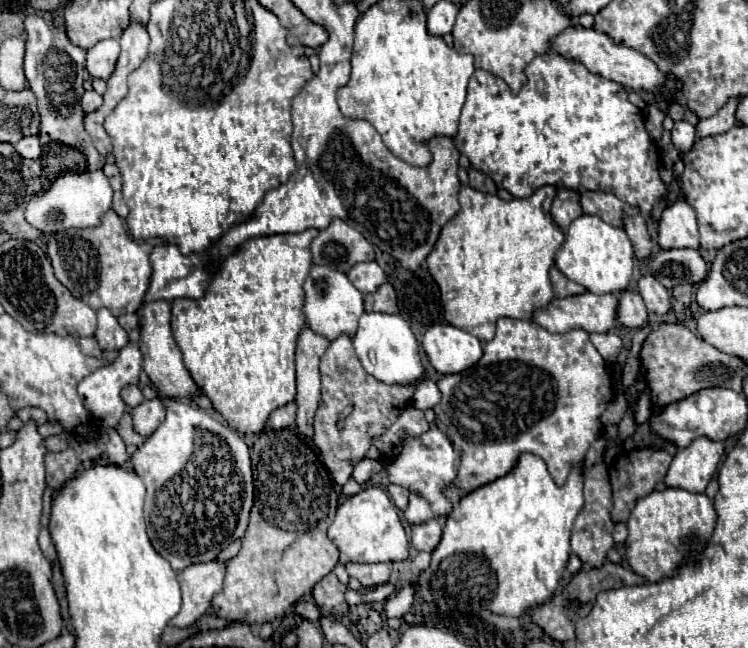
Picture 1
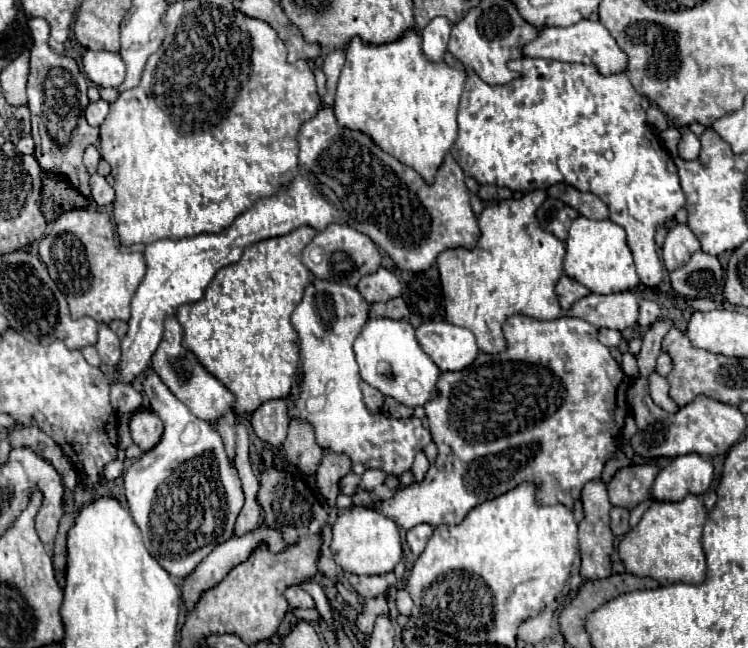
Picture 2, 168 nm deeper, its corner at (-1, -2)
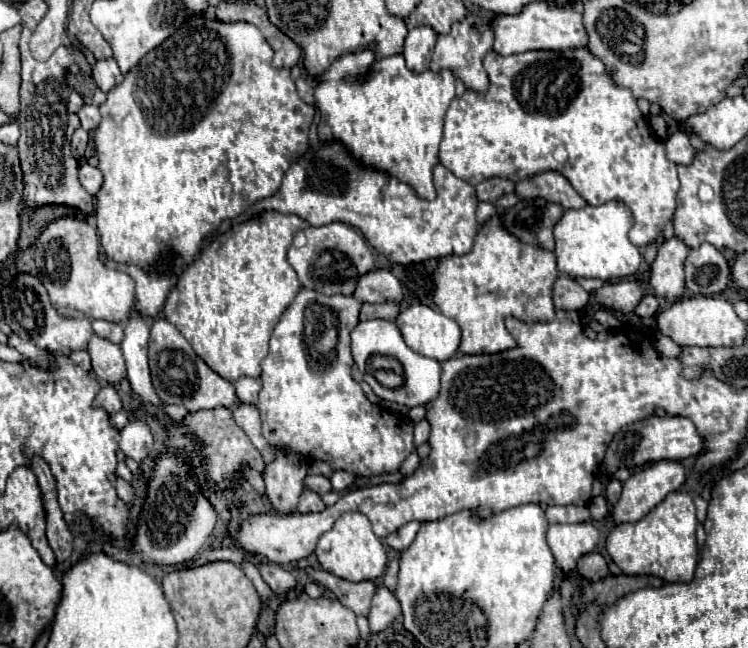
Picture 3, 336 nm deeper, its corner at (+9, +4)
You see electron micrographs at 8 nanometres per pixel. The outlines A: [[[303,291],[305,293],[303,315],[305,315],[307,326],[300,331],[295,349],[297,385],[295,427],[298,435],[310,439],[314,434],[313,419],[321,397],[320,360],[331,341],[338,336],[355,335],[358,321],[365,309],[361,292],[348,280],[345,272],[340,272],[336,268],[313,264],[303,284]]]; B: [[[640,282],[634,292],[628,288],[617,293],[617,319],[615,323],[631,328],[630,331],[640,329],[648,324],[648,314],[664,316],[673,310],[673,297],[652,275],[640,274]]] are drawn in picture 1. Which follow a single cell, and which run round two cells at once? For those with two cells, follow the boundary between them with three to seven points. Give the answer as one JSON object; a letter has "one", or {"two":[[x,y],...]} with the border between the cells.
{"A":{"two":[[307,325],[319,334],[330,341]]},"B":{"two":[[635,289],[643,299],[645,308],[649,313]]}}

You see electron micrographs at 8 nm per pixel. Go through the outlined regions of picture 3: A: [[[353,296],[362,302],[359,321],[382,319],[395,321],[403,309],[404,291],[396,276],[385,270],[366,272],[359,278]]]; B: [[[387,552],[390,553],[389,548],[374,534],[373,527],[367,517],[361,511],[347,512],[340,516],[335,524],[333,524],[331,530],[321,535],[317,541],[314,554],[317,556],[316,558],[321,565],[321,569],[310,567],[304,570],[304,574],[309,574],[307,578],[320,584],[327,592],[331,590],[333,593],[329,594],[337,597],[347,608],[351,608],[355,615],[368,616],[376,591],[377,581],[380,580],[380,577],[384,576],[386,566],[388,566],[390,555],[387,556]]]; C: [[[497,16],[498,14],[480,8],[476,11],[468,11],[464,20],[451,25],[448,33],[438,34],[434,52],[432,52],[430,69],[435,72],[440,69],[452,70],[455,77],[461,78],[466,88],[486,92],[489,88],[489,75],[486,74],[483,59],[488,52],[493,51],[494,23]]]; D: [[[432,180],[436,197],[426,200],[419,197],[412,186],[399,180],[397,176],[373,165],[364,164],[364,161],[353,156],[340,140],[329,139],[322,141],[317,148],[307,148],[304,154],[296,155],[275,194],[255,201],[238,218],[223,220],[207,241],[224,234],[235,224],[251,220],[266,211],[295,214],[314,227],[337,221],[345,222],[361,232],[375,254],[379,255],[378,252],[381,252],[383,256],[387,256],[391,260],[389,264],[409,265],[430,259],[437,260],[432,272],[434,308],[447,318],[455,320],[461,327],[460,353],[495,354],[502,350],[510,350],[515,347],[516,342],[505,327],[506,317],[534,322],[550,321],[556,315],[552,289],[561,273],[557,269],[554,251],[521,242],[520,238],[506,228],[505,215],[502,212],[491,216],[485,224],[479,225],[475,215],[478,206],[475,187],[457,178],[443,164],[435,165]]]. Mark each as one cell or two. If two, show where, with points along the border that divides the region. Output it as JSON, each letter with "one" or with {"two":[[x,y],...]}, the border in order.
{"A":{"two":[[362,303],[394,300],[401,304]]},"B":{"two":[[321,569],[351,581],[370,579],[376,582]]},"C":"one","D":{"two":[[480,225],[467,252],[459,255],[444,255],[437,260]]}}

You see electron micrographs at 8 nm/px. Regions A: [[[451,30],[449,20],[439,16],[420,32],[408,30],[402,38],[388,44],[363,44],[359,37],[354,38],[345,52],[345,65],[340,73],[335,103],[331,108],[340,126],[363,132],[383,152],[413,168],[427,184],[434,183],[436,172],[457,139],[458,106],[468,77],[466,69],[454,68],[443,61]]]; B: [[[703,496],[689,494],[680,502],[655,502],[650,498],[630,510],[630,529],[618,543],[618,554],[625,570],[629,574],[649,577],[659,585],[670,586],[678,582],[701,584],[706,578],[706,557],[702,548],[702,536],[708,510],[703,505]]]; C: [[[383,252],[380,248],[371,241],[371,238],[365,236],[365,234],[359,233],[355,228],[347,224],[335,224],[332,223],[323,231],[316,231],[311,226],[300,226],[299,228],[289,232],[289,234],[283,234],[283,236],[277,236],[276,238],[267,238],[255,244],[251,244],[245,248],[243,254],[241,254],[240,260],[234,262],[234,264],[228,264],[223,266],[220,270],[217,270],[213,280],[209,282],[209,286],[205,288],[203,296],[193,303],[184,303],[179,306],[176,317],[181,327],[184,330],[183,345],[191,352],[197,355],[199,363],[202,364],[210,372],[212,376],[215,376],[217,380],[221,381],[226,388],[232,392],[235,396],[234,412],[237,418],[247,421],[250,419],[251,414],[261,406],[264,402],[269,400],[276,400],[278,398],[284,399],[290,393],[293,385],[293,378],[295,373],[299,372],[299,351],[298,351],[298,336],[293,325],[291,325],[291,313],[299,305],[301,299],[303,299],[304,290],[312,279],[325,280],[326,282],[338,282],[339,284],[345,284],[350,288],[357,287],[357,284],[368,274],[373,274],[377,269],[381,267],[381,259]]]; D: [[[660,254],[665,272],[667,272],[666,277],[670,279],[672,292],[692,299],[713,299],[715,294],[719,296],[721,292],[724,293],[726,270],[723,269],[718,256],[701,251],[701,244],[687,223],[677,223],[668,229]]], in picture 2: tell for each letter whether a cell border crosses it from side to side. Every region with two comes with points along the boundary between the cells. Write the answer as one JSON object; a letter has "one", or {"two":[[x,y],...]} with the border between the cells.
{"A":{"two":[[419,32],[424,57],[434,62],[442,61]]},"B":{"two":[[654,501],[642,514],[640,520],[630,529]]},"C":{"two":[[316,231],[301,252],[301,261],[313,277]]},"D":{"two":[[700,251],[697,250],[684,264],[667,273]]}}

